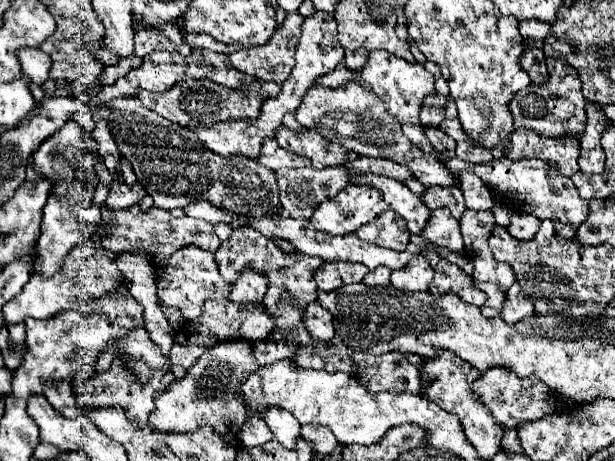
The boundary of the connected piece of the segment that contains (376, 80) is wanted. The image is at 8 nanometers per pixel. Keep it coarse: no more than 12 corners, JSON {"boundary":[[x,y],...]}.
{"boundary":[[374,50],[360,72],[340,64],[316,84],[340,88],[348,80],[388,104],[422,152],[438,158],[418,112],[434,94],[422,64]]}

